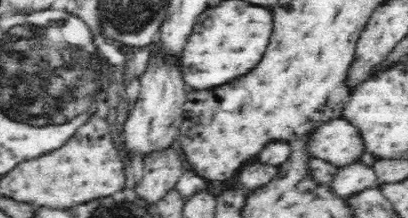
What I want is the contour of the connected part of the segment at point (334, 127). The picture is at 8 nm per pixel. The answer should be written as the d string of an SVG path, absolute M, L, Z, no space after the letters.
M343 117L321 123L309 143L312 158L328 161L339 169L360 160L365 150L361 132Z

